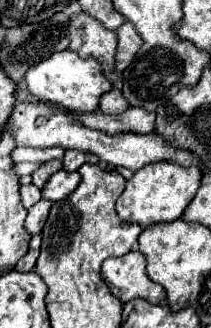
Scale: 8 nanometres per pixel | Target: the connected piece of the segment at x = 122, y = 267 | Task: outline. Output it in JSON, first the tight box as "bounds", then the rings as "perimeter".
{"bounds":[101,251,165,303],"perimeter":[[[129,251],[123,257],[103,261],[101,277],[109,291],[123,303],[141,297],[149,303],[163,303],[165,291],[145,275],[145,259],[139,251]]]}

